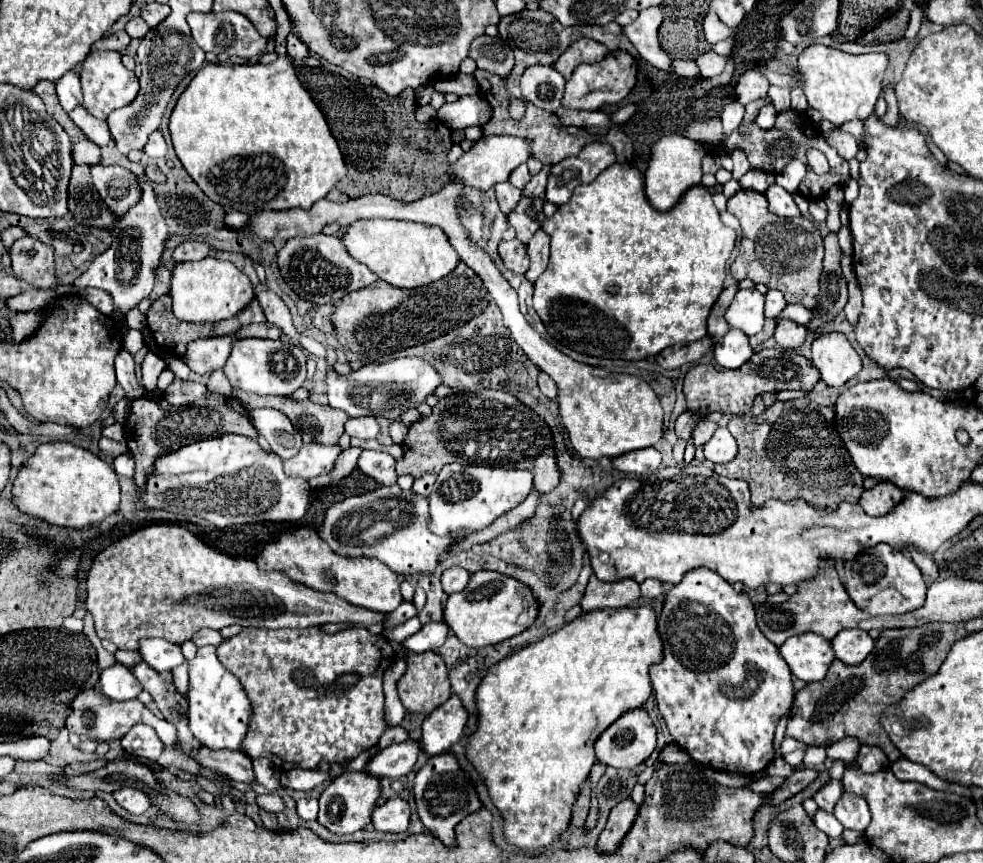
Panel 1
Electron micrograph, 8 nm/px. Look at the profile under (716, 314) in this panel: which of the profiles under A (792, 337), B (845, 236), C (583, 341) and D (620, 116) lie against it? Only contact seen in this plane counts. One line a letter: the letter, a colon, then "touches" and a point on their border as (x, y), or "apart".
A: apart
B: apart
C: touches (710, 310)
D: apart

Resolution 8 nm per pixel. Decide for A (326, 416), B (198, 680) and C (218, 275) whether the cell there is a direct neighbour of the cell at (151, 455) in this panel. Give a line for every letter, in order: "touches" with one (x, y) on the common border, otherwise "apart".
A: touches (240, 402)
B: apart
C: apart

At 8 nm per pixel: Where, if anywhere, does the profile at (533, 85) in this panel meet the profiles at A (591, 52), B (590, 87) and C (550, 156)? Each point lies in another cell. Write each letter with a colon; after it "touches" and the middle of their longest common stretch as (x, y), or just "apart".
A: touches (559, 72)
B: touches (563, 93)
C: touches (544, 111)

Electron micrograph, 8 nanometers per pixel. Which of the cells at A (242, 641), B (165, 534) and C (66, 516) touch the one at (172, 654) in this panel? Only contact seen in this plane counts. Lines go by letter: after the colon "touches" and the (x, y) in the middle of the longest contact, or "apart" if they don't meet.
A: apart
B: touches (157, 637)
C: apart

